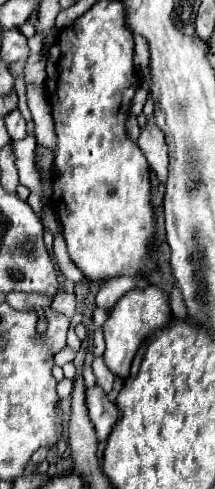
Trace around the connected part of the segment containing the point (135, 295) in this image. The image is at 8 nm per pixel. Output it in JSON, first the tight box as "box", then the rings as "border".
{"box":[102,286,172,378],"border":[[[142,286],[142,288],[134,288],[130,292],[126,292],[114,304],[114,308],[108,312],[108,320],[102,326],[104,342],[106,342],[104,362],[112,370],[112,374],[126,378],[138,346],[144,342],[144,338],[148,334],[166,326],[170,322],[170,318],[172,318],[172,314],[170,314],[170,306],[168,306],[168,294],[162,292],[158,286]]]}

